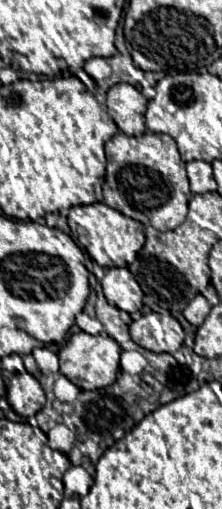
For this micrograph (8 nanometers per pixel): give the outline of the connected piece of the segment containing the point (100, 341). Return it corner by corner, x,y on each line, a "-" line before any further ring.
78,332
72,334
70,340
66,342
66,346
58,352
60,358
60,372
70,380
76,382
76,386
80,390
98,390
104,386
110,386
118,372
120,372
120,352
122,348
118,346
116,340
108,338
106,334
86,334
86,332

